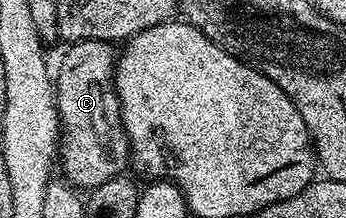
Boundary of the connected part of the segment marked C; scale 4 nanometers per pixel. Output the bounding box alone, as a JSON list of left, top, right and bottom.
[55,40,131,190]

